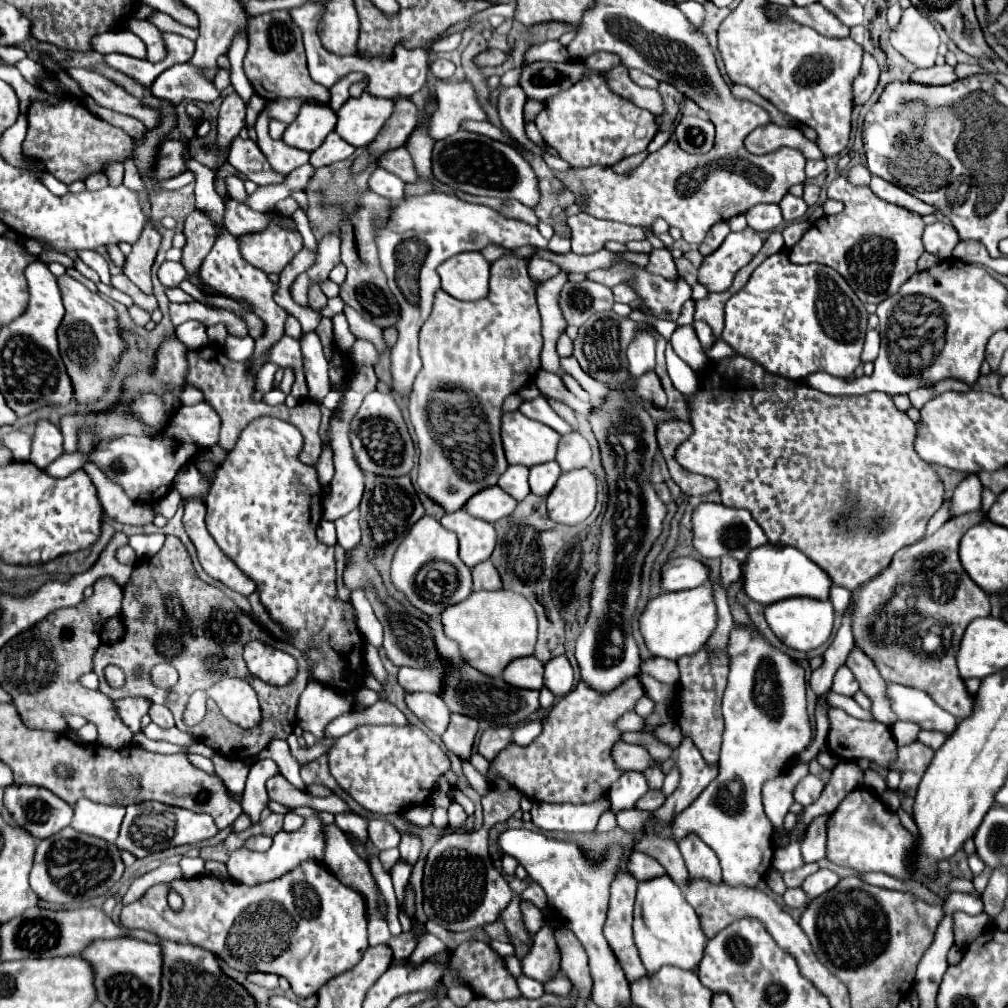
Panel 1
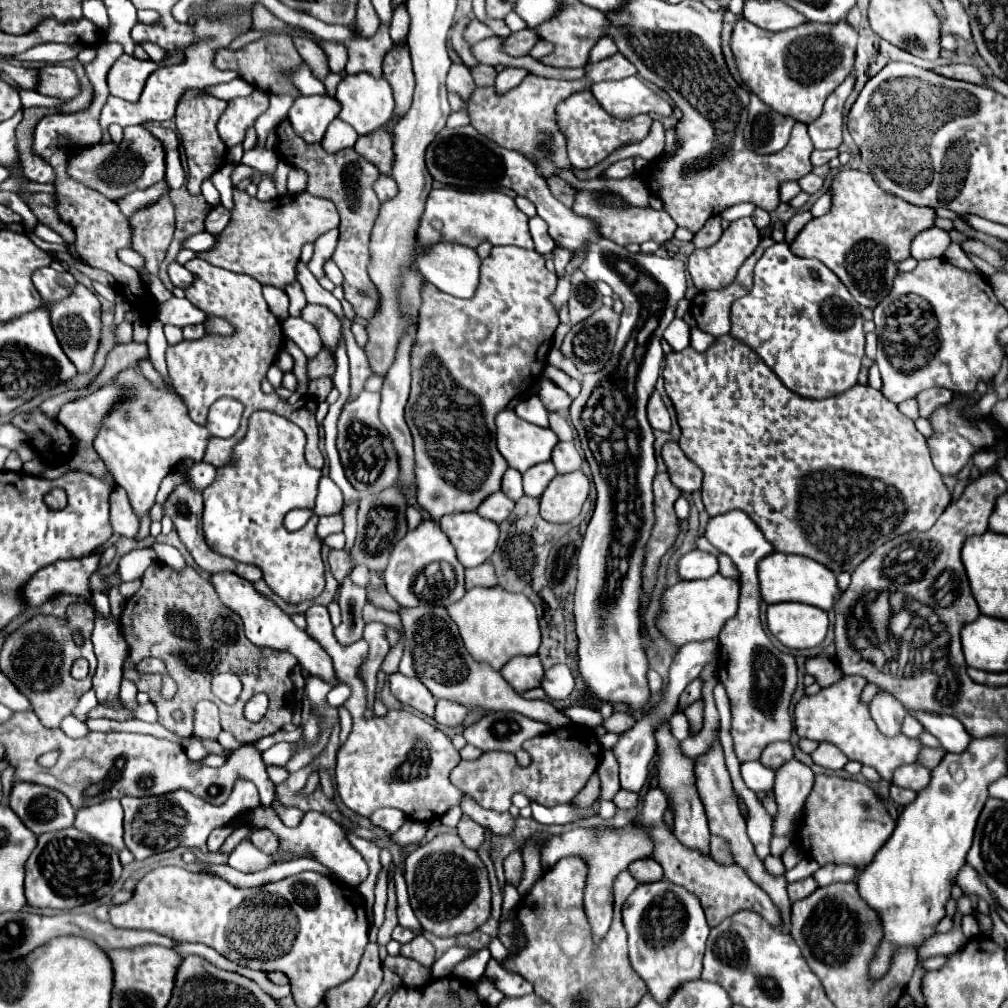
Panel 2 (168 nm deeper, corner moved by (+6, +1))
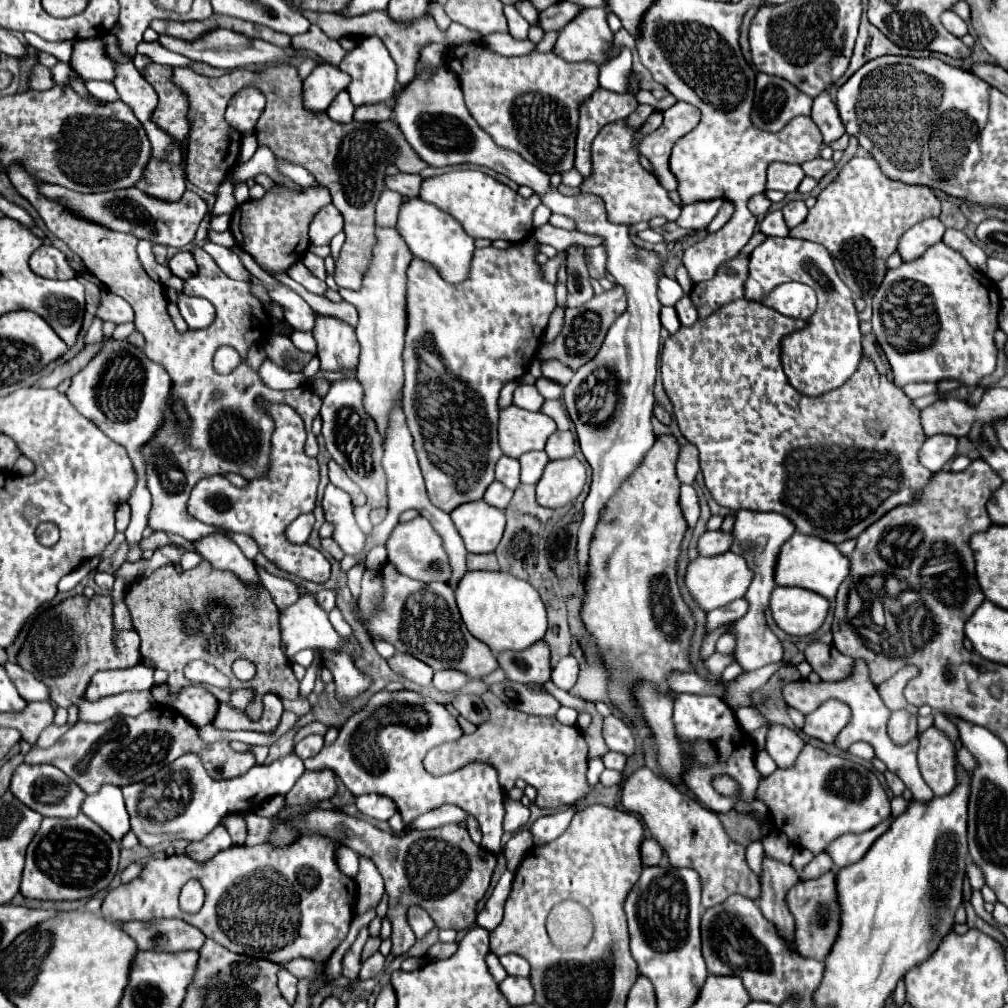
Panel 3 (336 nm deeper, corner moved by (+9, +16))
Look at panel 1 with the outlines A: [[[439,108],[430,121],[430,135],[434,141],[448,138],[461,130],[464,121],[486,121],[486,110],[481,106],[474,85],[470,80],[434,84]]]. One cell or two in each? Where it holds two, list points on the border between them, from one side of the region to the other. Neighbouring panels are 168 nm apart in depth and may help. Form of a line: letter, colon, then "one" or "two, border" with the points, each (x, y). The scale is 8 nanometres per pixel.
A: one

